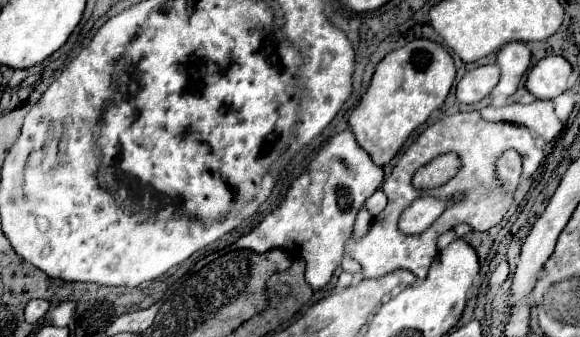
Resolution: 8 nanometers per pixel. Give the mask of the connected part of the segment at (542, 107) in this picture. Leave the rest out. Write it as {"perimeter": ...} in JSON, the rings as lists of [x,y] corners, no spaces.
{"perimeter":[[[534,101],[530,105],[512,103],[506,107],[486,107],[480,111],[482,119],[498,123],[516,123],[532,129],[536,135],[540,135],[546,141],[552,141],[562,131],[562,121],[556,117],[552,101]]]}

